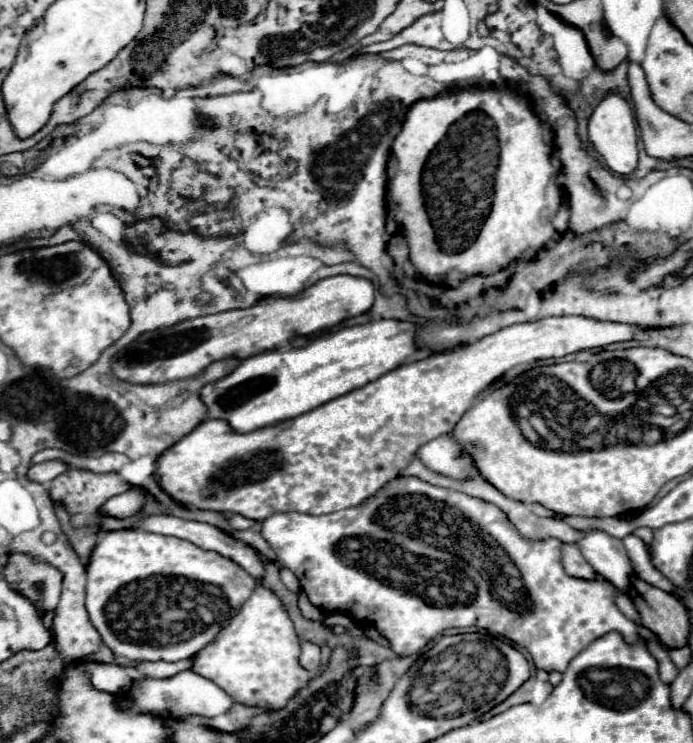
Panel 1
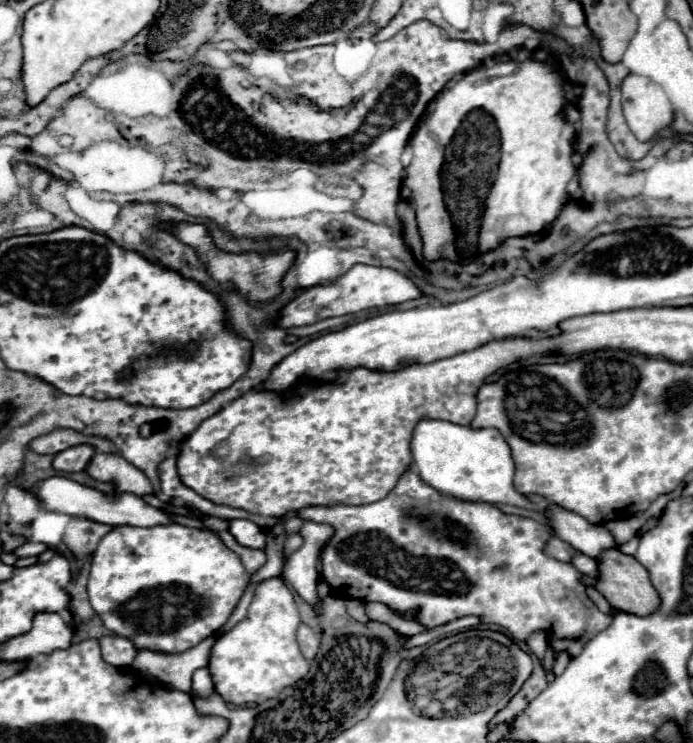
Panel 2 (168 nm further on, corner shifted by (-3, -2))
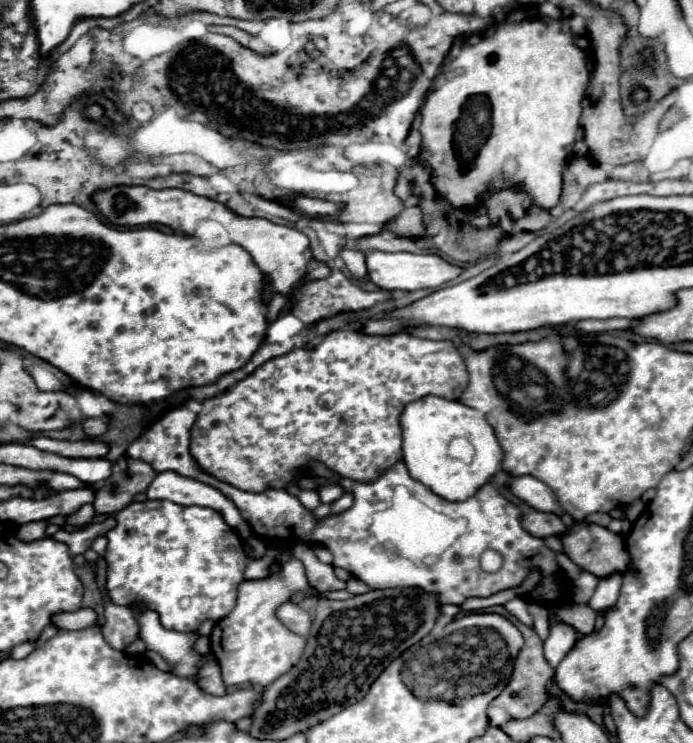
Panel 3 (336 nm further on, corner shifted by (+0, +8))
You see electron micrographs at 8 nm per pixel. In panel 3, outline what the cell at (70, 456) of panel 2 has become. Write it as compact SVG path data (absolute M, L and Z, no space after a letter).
M86 419L86 421L84 421L84 433L86 433L86 437L90 437L90 439L100 437L106 429L108 429L108 425L106 425L102 419Z

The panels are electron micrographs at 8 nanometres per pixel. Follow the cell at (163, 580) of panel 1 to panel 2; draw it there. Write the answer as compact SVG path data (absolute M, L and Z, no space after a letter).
M169 523L169 525L155 525L155 527L131 527L131 525L119 525L113 527L99 543L97 551L93 553L93 561L91 561L91 579L87 585L89 591L89 601L91 607L97 611L97 615L103 619L105 627L111 629L117 635L129 637L137 649L149 649L149 651L161 651L161 653L181 653L187 651L191 647L195 647L201 639L211 637L213 633L217 633L229 619L229 615L233 613L235 605L239 603L245 587L247 587L247 579L249 575L245 575L245 567L241 563L241 559L229 549L225 547L225 543L219 539L219 535L215 531L207 531L207 529L193 529L193 527L185 527L179 523Z

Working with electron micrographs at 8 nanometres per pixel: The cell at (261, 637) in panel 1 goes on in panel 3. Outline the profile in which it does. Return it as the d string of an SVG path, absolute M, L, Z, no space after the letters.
M298 559L280 563L280 569L266 579L240 583L238 601L232 613L220 619L210 633L210 651L222 669L222 681L226 685L250 683L254 687L266 687L300 661L306 639L292 633L276 617L276 609L286 601L294 601L294 595L308 587L304 565Z

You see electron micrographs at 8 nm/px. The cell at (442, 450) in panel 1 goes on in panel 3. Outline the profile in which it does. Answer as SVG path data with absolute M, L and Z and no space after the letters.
M422 397L404 407L402 423L402 453L410 475L428 485L438 497L448 501L466 501L476 495L490 479L504 459L504 451L496 441L494 429L486 421L486 413L470 409L460 401L442 397Z

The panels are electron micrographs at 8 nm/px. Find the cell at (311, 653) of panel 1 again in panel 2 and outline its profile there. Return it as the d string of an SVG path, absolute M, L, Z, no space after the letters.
M301 623L297 627L297 641L299 641L299 647L301 647L301 653L307 661L311 661L319 649L319 635L305 623Z

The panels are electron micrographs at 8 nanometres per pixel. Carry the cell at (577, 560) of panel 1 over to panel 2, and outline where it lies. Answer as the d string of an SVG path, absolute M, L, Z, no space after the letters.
M553 535L553 537L547 541L547 545L545 545L545 553L547 553L549 557L559 559L559 561L571 561L575 549L573 549L569 543L561 541L557 535Z

